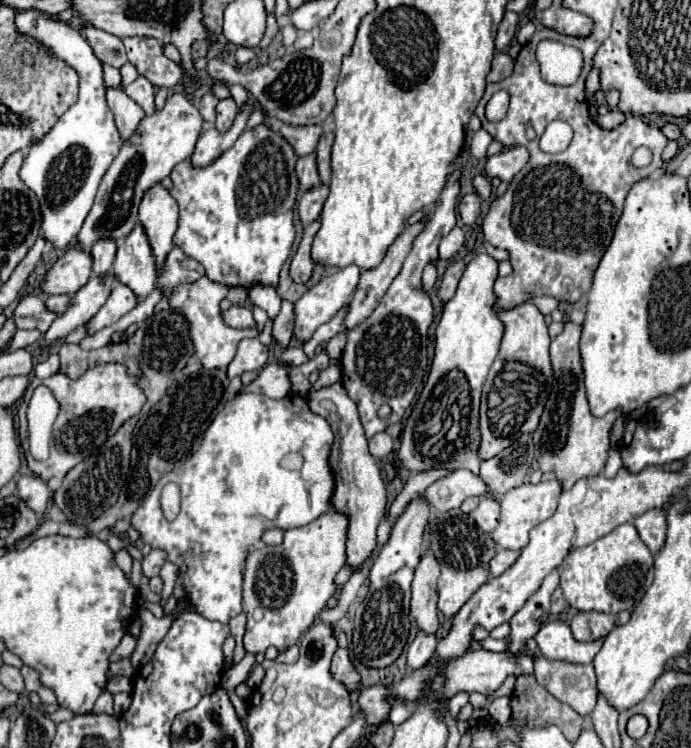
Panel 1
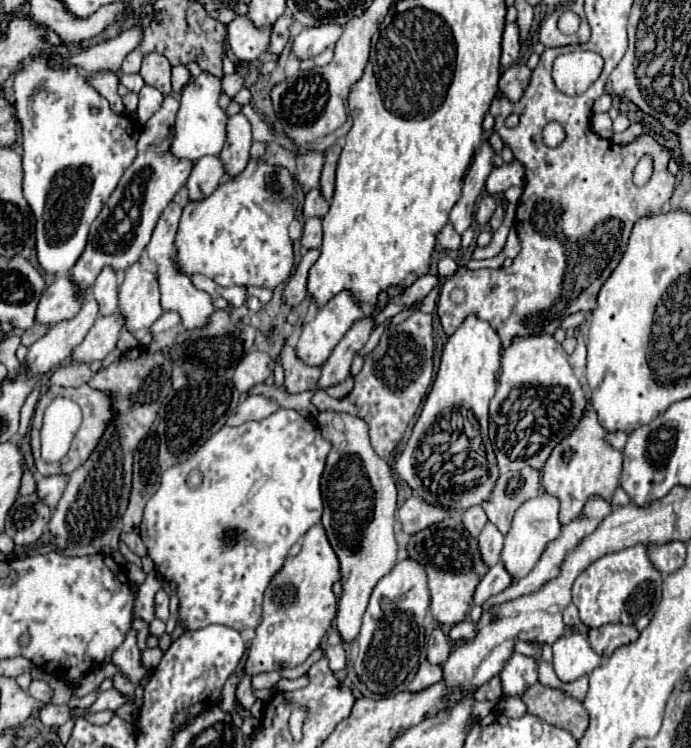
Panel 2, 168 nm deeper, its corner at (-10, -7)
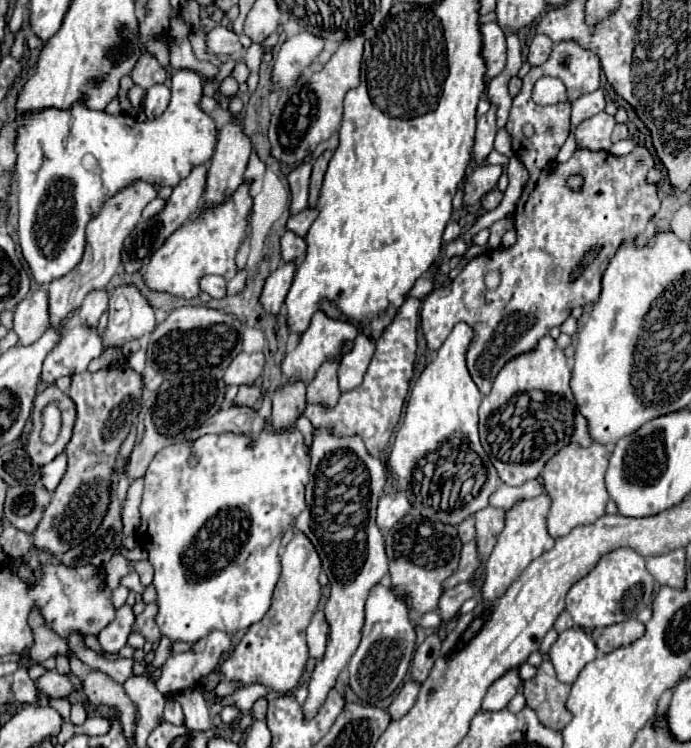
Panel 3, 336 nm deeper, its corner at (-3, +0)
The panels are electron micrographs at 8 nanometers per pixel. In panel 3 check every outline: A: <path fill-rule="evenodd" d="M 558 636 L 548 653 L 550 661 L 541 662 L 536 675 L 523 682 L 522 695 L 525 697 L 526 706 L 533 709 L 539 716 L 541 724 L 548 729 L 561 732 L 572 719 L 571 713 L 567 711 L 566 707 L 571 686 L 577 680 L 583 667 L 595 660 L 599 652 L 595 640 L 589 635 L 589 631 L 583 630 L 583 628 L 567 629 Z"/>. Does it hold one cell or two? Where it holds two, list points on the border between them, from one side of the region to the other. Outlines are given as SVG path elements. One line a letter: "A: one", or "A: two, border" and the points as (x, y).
A: two, border (550, 661), (556, 676), (563, 682), (571, 684)

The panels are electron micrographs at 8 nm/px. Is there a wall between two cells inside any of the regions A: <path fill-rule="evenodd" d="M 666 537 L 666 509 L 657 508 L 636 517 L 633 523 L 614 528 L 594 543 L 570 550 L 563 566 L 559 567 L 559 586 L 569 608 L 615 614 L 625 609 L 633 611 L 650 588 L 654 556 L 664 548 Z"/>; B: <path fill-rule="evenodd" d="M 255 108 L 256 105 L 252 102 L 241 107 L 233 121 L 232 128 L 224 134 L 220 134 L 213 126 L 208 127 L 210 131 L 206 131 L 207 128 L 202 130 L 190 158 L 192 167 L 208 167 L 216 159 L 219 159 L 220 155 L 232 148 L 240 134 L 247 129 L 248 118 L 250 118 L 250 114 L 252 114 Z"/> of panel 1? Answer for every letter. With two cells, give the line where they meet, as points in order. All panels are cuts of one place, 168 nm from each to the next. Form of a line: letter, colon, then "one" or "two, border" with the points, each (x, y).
A: two, border (633, 523), (637, 535), (654, 555)
B: one

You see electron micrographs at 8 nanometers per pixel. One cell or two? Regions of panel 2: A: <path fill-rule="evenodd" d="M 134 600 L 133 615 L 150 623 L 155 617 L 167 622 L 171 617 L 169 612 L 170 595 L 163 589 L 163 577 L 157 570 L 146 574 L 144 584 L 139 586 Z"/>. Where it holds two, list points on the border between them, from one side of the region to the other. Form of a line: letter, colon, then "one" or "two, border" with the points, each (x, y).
A: two, border (162, 589), (154, 595), (155, 616)

